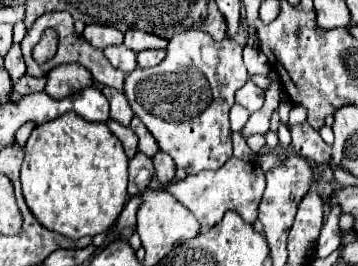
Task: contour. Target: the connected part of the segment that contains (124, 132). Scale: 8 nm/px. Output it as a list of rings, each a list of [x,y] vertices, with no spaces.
[[[108,120],[106,124],[108,124],[110,132],[120,138],[120,142],[122,142],[122,146],[126,150],[126,156],[132,158],[138,152],[138,138],[136,138],[136,134],[128,126],[122,126],[122,124],[114,122],[114,120]]]

